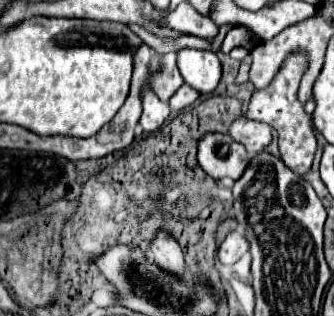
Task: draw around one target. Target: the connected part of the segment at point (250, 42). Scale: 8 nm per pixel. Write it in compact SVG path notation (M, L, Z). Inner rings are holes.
M237 25L237 27L233 27L233 29L225 35L220 50L227 55L227 53L229 53L231 49L235 49L235 47L247 47L247 49L251 51L251 49L257 47L257 45L259 45L257 35L255 35L249 27Z

